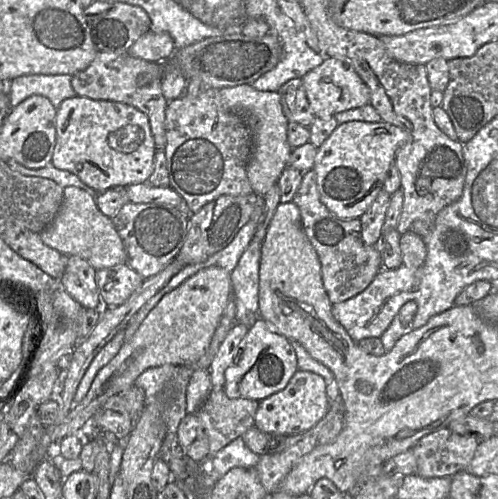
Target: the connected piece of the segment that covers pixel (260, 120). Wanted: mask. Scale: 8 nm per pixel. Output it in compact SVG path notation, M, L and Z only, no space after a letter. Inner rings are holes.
M251 85L224 87L217 90L218 103L227 110L243 114L252 120L253 146L247 163L247 177L253 192L263 197L278 183L282 172L288 167L292 151L287 139L288 119L286 118L278 92L260 91Z

